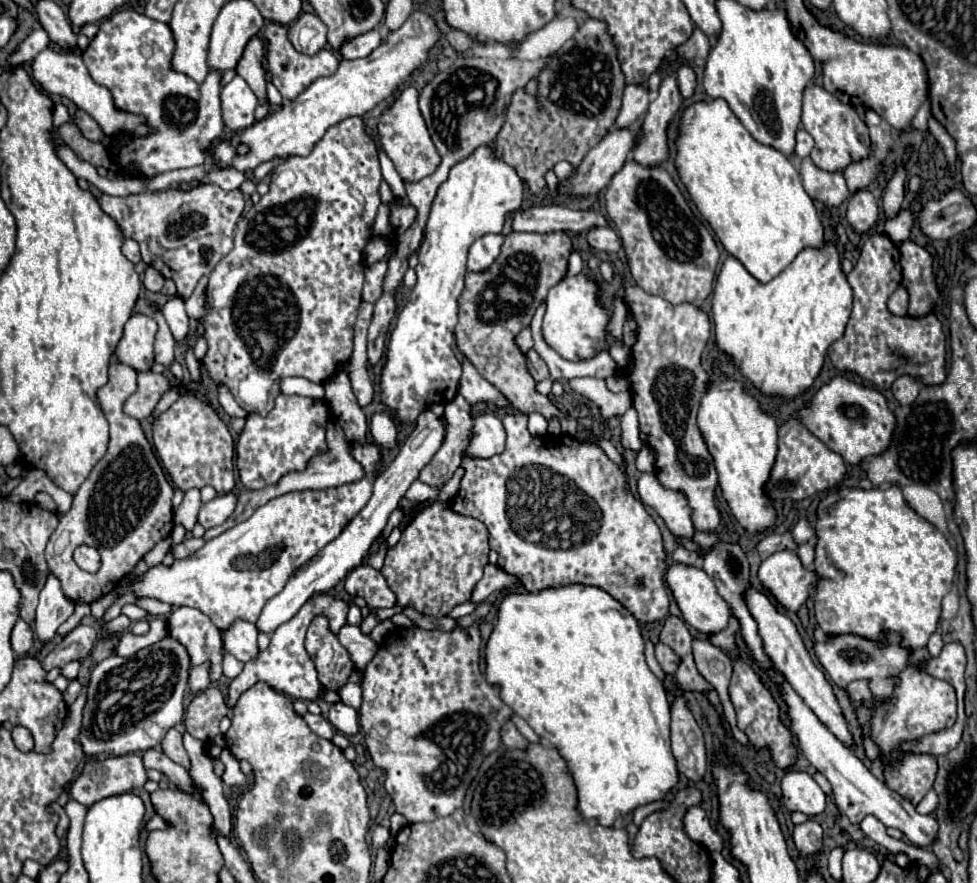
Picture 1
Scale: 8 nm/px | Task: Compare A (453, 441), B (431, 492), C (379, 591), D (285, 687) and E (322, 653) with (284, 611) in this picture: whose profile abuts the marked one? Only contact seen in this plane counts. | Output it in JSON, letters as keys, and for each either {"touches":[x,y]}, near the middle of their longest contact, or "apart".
{"A":{"touches":[439,447]},"B":{"touches":[408,488]},"C":{"touches":[351,570]},"D":{"touches":[299,609]},"E":"apart"}

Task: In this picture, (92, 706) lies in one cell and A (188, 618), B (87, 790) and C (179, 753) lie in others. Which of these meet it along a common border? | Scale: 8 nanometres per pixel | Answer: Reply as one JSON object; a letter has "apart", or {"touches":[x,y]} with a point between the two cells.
{"A":{"touches":[183,646]},"B":{"touches":[112,756]},"C":{"touches":[165,735]}}

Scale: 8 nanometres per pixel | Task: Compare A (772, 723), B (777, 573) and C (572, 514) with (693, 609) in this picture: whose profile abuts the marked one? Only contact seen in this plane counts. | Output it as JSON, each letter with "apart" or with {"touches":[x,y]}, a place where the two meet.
{"A":{"touches":[720,630]},"B":"apart","C":{"touches":[666,581]}}

